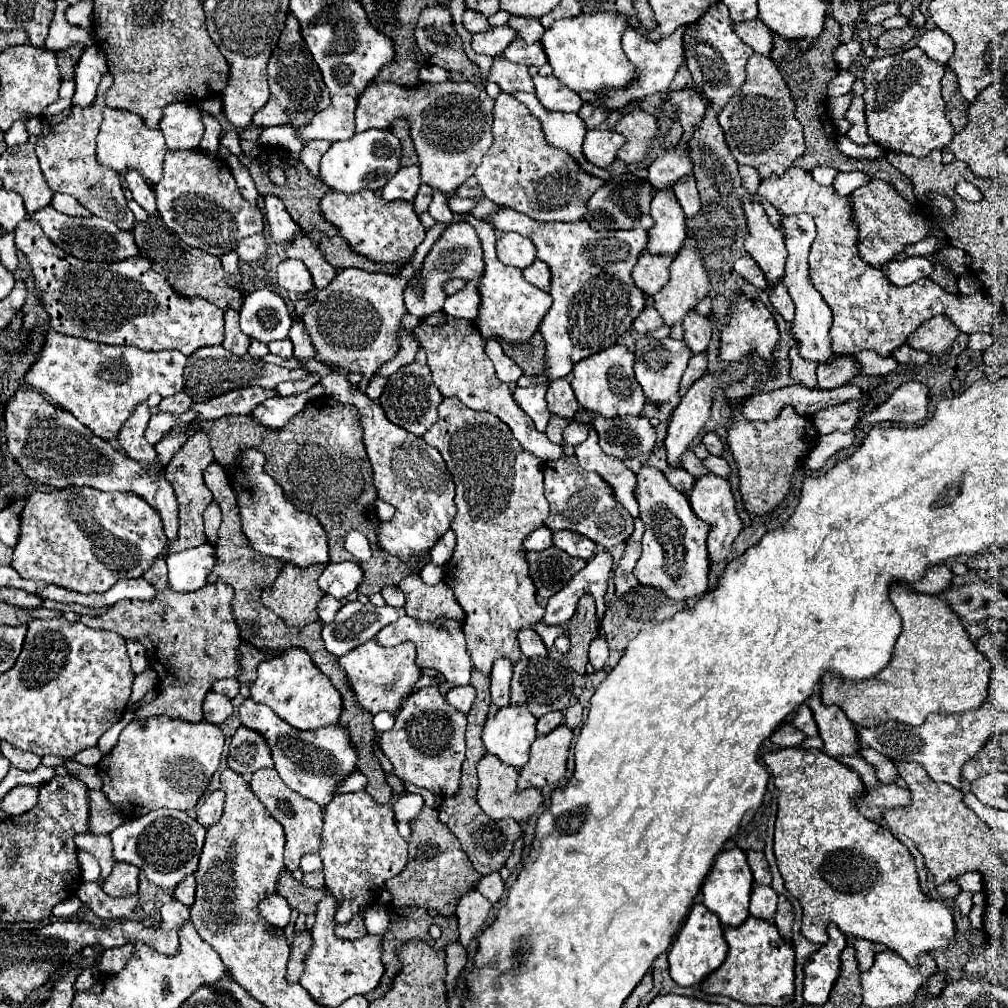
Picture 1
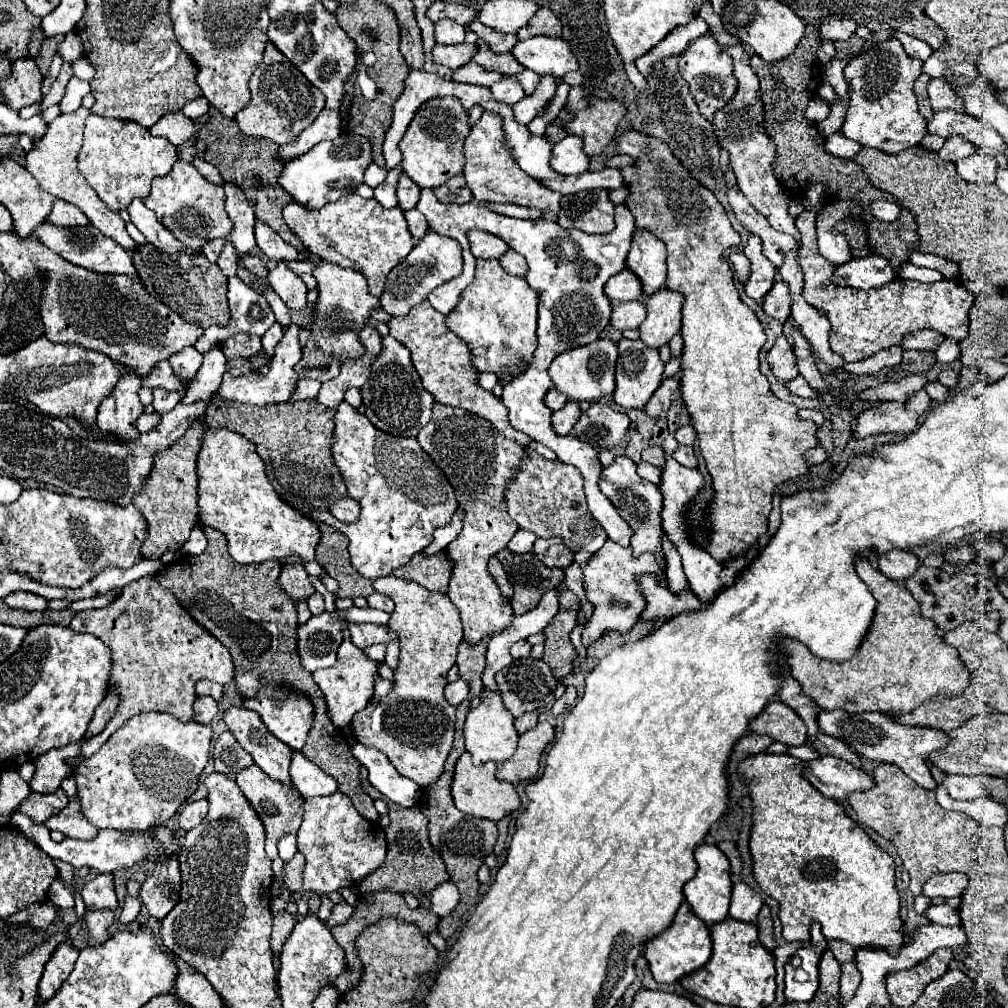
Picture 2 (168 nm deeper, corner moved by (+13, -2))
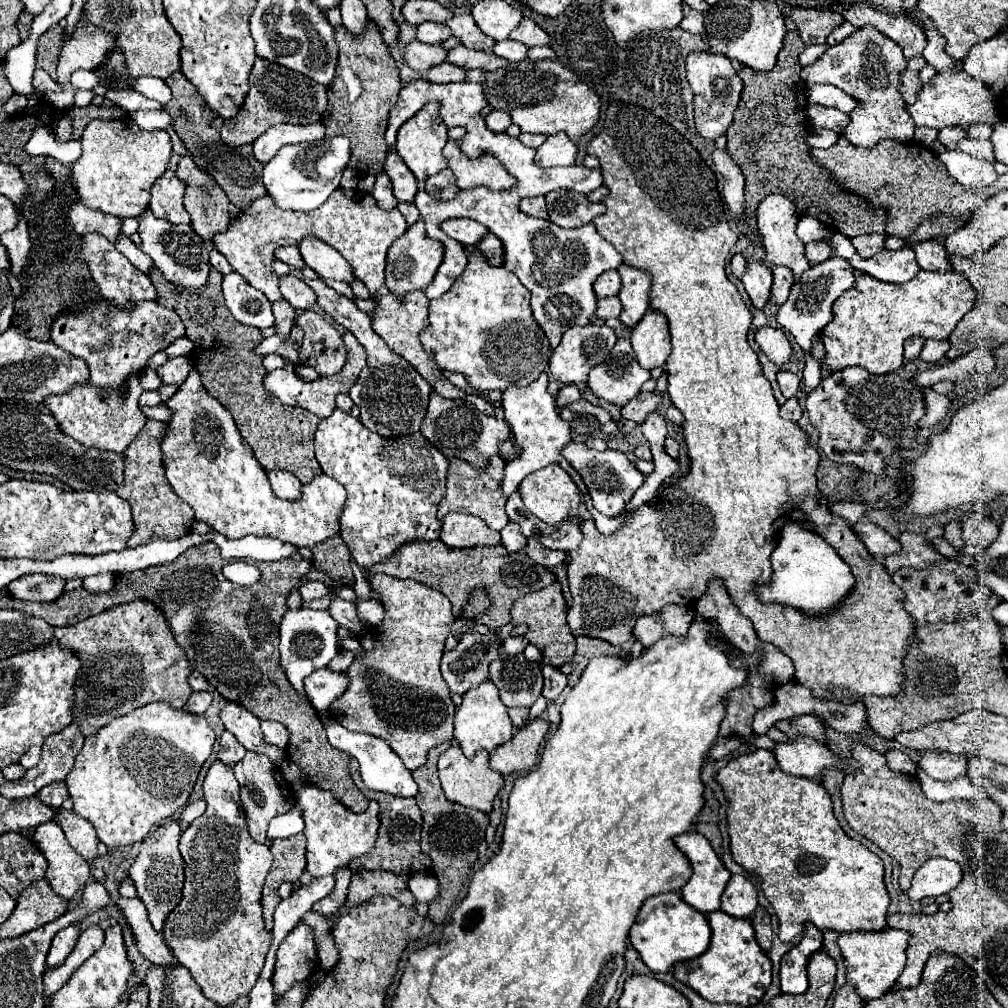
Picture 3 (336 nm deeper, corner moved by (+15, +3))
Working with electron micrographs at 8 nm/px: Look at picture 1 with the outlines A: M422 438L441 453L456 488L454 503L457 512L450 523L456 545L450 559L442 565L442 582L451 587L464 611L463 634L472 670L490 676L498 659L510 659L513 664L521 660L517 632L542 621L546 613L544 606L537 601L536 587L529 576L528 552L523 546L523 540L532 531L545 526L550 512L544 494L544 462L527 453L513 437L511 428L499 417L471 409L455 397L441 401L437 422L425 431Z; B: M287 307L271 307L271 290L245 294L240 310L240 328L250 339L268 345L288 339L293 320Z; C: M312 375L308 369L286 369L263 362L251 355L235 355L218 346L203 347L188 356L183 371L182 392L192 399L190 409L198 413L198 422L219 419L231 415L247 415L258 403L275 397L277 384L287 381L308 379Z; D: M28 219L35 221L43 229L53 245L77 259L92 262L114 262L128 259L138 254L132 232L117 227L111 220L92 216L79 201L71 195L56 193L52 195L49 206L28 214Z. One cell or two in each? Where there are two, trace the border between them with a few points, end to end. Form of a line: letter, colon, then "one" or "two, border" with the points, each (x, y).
A: one
B: one
C: two, border (273, 390), (262, 386), (250, 385), (234, 388), (202, 402), (192, 403)
D: two, border (50, 203), (60, 212), (69, 215), (91, 216)

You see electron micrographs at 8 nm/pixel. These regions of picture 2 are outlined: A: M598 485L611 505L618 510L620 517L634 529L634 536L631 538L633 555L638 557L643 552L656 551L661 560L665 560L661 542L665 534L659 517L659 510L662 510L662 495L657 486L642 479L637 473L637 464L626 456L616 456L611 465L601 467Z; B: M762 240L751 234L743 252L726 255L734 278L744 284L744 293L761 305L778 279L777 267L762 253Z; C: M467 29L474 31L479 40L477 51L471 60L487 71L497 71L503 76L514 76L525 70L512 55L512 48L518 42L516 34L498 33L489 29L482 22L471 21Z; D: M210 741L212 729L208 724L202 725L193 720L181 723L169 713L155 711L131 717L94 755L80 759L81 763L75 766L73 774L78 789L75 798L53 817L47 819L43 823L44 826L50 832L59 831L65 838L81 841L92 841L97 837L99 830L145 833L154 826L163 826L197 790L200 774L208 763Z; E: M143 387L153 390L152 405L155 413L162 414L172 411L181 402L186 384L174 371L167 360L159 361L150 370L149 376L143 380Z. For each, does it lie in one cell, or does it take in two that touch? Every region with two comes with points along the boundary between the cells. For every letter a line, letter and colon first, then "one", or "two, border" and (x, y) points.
A: one
B: two, border (743, 252), (750, 264), (749, 274), (743, 283)
C: two, border (479, 40), (491, 52), (510, 52)
D: two, border (75, 798), (82, 815), (99, 829)
E: two, border (152, 389), (160, 387), (165, 390), (180, 391), (182, 393)

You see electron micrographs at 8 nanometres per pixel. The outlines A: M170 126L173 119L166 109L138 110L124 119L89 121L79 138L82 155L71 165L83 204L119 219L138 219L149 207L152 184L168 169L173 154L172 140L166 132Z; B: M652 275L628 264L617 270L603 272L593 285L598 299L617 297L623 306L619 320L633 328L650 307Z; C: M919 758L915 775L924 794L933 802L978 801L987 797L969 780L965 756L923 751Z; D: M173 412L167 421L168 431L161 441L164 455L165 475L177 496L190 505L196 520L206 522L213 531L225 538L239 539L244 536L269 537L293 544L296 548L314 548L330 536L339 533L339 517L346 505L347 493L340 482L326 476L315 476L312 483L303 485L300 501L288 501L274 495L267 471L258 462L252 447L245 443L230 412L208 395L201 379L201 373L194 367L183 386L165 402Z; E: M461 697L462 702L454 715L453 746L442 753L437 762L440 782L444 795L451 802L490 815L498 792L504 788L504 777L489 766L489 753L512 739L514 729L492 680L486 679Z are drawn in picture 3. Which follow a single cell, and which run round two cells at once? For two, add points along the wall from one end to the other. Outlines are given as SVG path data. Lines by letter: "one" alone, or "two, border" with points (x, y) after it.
A: two, border (131, 117), (143, 129), (165, 130)
B: two, border (618, 269), (620, 289), (617, 296)
C: two, border (919, 769), (921, 768), (931, 777), (938, 780), (952, 780), (961, 775), (967, 775)
D: one
E: two, border (454, 742), (459, 745), (461, 751), (469, 758), (480, 749), (484, 749), (488, 753)

